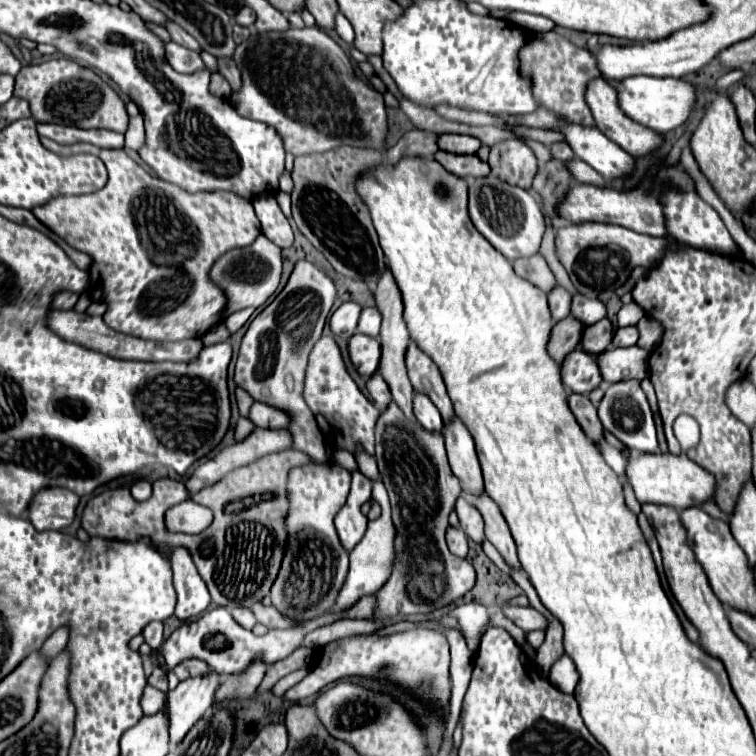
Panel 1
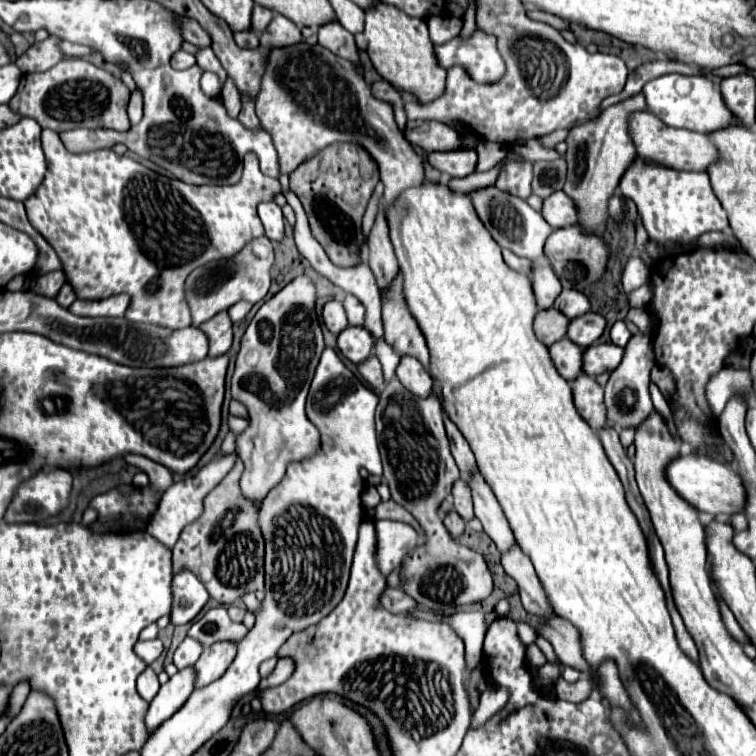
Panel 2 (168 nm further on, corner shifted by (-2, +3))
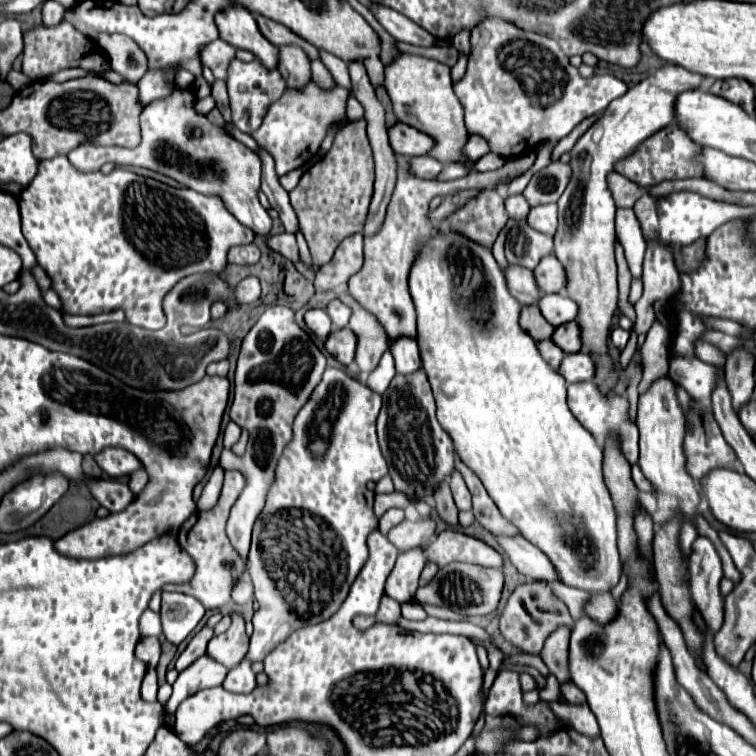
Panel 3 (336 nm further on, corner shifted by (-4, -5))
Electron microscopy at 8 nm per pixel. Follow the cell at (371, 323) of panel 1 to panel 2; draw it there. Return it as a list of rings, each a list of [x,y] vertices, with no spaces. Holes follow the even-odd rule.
[[[346,296],[344,298],[344,306],[346,306],[346,314],[348,314],[350,326],[364,326],[366,308],[362,306],[362,302],[358,302],[358,298],[354,298],[354,296]]]

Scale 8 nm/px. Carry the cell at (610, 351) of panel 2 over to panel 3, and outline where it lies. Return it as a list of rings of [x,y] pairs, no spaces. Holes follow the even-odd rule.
[[[584,352],[566,354],[564,362],[558,368],[558,374],[564,376],[566,384],[592,380],[594,378],[594,360],[588,354],[584,354]]]

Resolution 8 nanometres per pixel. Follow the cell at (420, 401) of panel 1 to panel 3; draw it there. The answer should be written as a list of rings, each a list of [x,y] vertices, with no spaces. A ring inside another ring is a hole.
[[[398,336],[392,340],[390,352],[396,360],[396,370],[400,374],[412,374],[412,370],[420,368],[420,354],[418,354],[418,344],[410,336]]]

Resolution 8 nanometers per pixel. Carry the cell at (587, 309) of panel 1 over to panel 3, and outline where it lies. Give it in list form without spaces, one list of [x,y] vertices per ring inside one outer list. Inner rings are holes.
[[[564,294],[540,296],[538,308],[552,326],[560,326],[560,322],[570,322],[576,318],[576,302]]]

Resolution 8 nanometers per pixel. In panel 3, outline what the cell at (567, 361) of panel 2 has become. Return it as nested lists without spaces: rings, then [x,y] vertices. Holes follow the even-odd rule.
[[[540,340],[540,342],[536,342],[536,346],[538,346],[540,356],[542,356],[554,370],[558,370],[558,366],[560,366],[560,362],[562,362],[562,358],[564,358],[564,352],[562,352],[552,340]]]

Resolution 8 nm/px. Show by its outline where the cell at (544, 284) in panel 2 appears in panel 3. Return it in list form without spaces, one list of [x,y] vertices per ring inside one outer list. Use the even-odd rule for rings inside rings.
[[[508,264],[504,270],[504,278],[508,284],[510,294],[524,306],[536,304],[540,298],[540,290],[536,290],[536,282],[532,282],[532,272],[524,270],[522,266]]]

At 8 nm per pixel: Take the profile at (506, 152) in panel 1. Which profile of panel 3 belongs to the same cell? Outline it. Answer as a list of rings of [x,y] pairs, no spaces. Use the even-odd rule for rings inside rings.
[[[522,194],[506,198],[506,212],[512,220],[526,220],[528,210],[530,210],[530,206]]]

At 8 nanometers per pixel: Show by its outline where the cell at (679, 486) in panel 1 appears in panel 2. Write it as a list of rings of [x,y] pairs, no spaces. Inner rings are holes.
[[[696,454],[678,456],[668,462],[666,480],[676,490],[676,494],[688,504],[692,504],[700,512],[708,512],[714,516],[732,516],[736,512],[742,512],[742,506],[746,502],[746,490],[742,490],[742,480],[738,478],[738,474],[722,462],[712,462],[712,458],[708,460]]]

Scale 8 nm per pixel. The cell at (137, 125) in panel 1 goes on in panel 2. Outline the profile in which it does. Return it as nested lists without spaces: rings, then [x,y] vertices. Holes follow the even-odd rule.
[[[136,90],[136,92],[130,96],[128,116],[130,116],[132,126],[134,126],[134,124],[138,124],[138,122],[142,120],[142,94],[140,94],[140,90]]]

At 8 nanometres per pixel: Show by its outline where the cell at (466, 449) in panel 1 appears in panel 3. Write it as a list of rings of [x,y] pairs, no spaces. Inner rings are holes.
[[[498,538],[508,560],[518,568],[526,580],[546,580],[558,582],[558,572],[548,560],[548,556],[532,546],[526,538]]]

